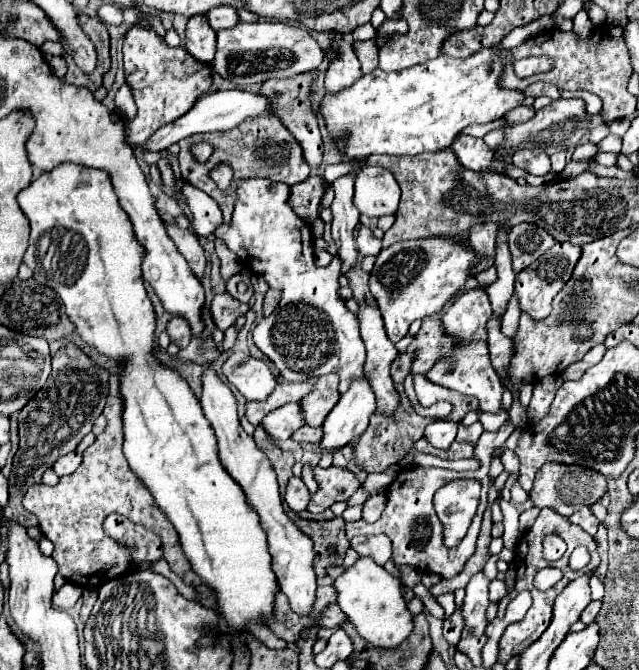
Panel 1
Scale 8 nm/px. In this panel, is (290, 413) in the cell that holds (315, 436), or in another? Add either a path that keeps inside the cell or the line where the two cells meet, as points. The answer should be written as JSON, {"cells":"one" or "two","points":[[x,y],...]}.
{"cells":"two","points":[[291,438],[291,436],[299,428],[302,428],[306,425]]}

